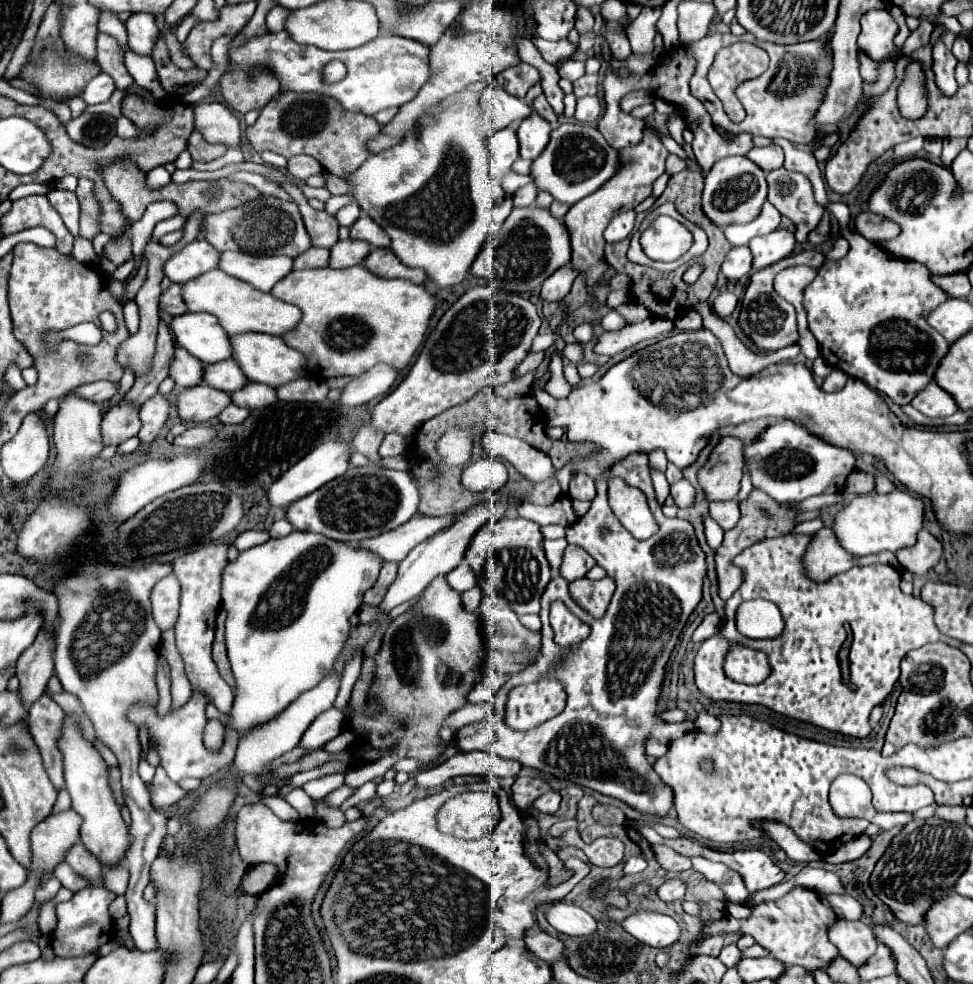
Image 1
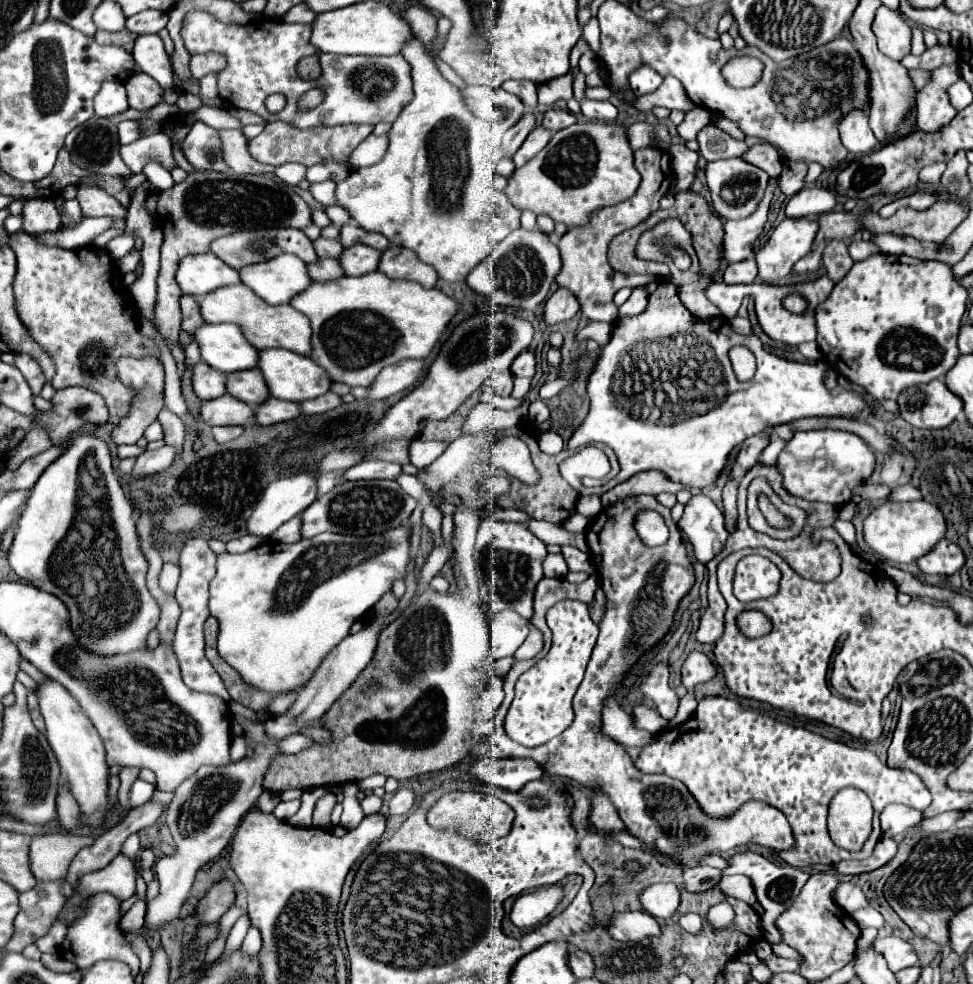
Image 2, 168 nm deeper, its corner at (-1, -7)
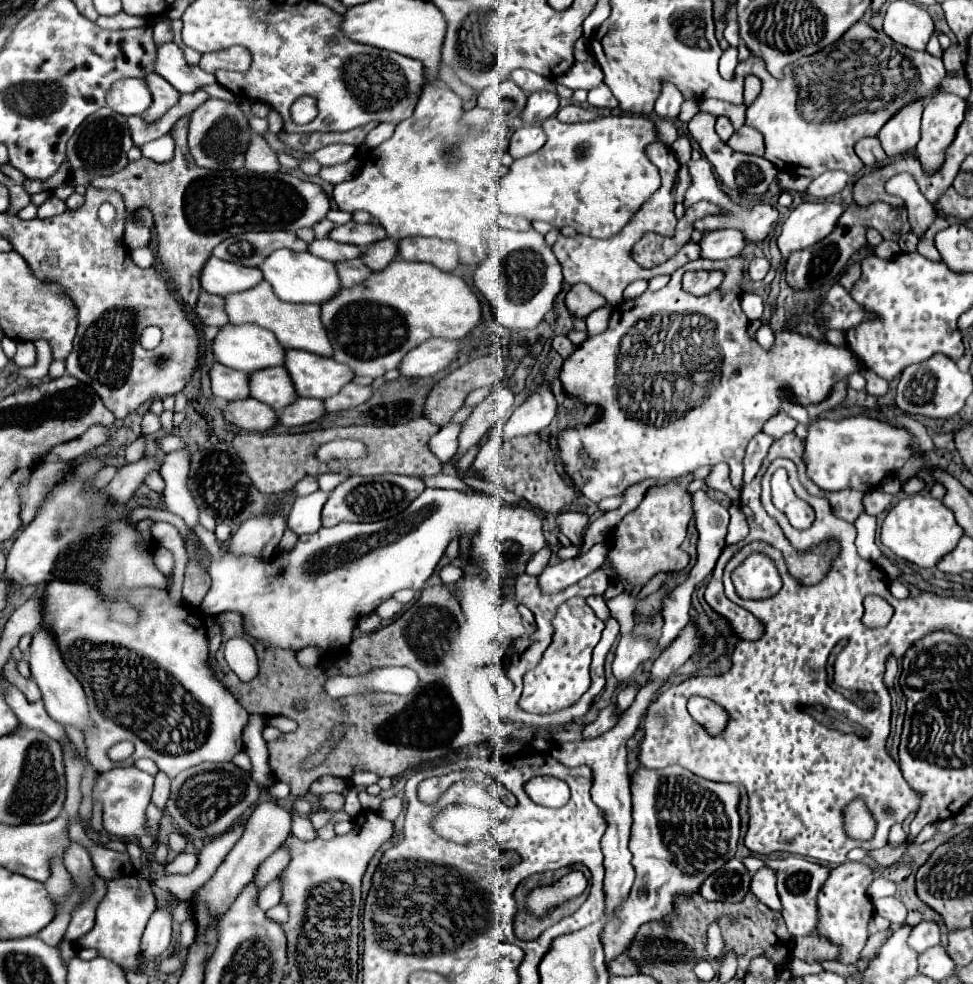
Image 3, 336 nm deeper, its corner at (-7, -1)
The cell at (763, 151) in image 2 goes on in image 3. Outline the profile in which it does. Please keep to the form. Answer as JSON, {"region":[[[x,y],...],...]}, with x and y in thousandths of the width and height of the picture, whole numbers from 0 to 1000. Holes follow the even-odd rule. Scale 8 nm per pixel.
{"region":[[[765,127],[763,131],[758,131],[748,141],[748,149],[752,149],[754,153],[761,153],[761,155],[771,155],[771,158],[781,158],[781,160],[787,153],[783,135],[777,133],[775,129],[769,129],[769,127]]]}

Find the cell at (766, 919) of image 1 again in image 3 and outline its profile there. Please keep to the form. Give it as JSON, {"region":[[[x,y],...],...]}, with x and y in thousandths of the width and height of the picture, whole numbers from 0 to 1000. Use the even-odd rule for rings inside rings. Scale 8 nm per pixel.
{"region":[[[869,875],[857,883],[853,883],[851,893],[841,905],[841,940],[832,950],[847,952],[857,962],[861,962],[861,979],[880,979],[884,975],[884,966],[892,956],[892,934],[896,932],[896,918],[890,910],[890,901],[898,893],[898,885],[888,877]]]}

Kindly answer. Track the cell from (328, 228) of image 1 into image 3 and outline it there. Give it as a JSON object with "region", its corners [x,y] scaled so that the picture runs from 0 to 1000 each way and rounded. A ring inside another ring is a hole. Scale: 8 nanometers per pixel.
{"region":[[[339,241],[335,243],[325,243],[319,247],[319,257],[329,261],[329,263],[335,263],[335,265],[349,265],[349,263],[364,263],[368,261],[372,255],[372,251],[366,251],[366,249],[354,249],[354,247],[347,247],[347,245],[341,245]]]}

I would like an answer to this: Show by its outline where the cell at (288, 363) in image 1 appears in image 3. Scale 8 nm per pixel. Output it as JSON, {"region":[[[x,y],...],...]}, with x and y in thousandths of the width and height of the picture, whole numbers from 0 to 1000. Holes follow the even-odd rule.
{"region":[[[296,355],[292,373],[308,403],[337,405],[364,385],[362,375],[339,363],[329,363],[308,355]]]}

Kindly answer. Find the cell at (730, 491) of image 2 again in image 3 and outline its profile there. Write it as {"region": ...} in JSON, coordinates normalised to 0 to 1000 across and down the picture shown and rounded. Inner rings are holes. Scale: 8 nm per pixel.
{"region":[[[785,440],[775,442],[775,446],[769,450],[767,464],[765,464],[765,491],[775,487],[775,483],[779,481],[779,477],[783,473],[783,466],[787,464],[787,460],[791,456],[791,452],[793,452],[793,446]]]}

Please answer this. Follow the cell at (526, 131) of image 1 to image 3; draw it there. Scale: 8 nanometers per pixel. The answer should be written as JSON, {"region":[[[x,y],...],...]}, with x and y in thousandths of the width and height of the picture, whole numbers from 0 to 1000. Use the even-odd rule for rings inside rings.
{"region":[[[545,127],[545,129],[536,129],[532,131],[526,141],[524,141],[524,151],[522,155],[532,162],[539,158],[545,158],[549,153],[553,153],[557,147],[561,145],[561,137],[557,133],[555,127]]]}

